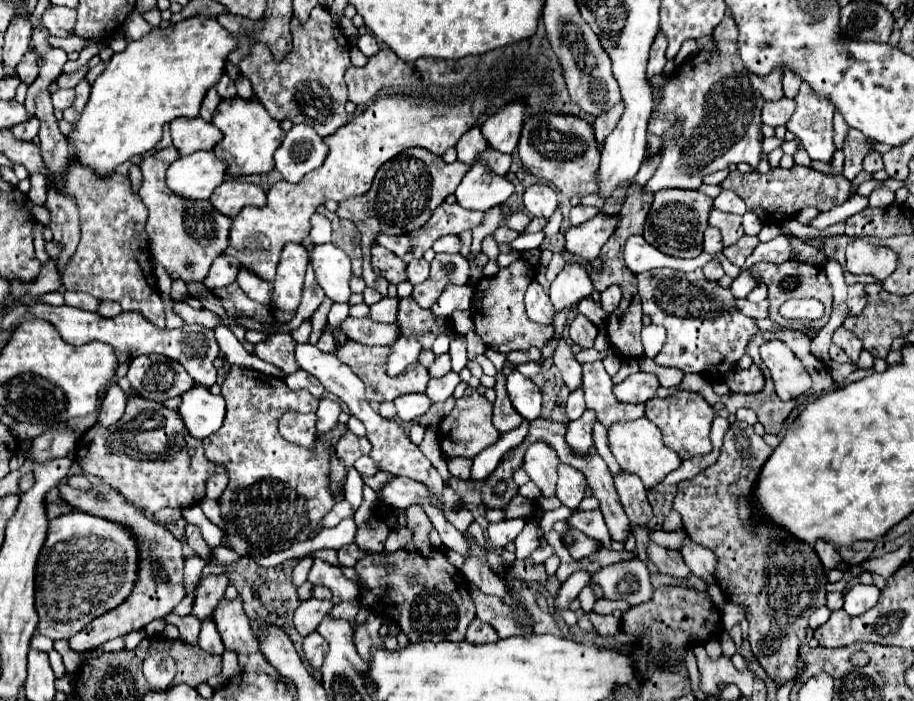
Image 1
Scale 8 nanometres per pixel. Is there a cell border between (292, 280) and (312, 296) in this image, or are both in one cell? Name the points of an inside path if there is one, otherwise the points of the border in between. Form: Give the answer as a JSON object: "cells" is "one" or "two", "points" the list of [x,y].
{"cells":"two","points":[[276,319],[280,323],[286,323],[290,322],[296,315],[302,300],[305,273],[309,260]]}

